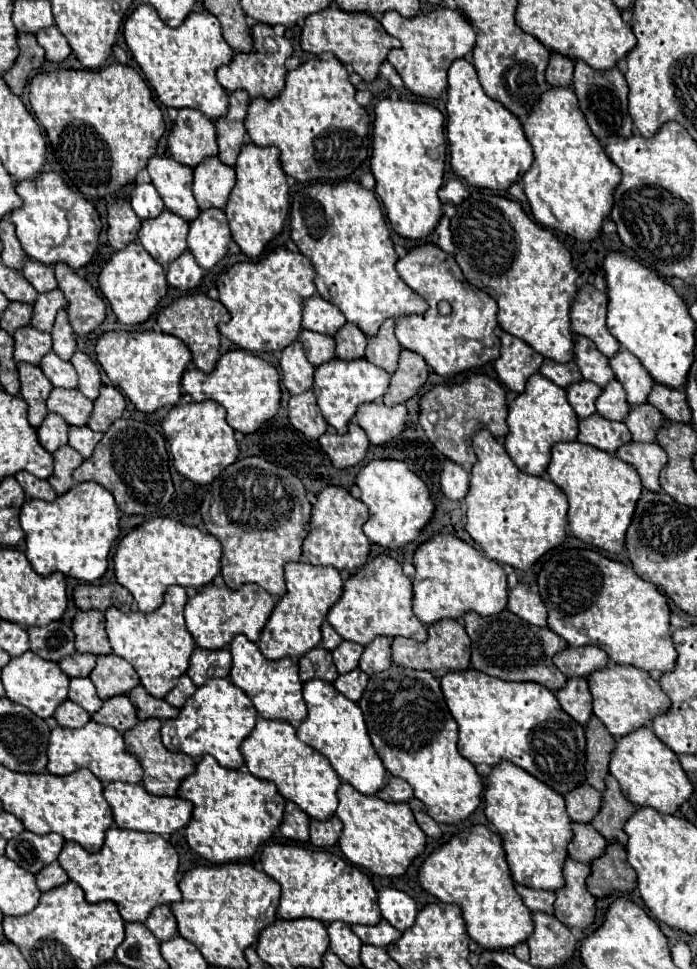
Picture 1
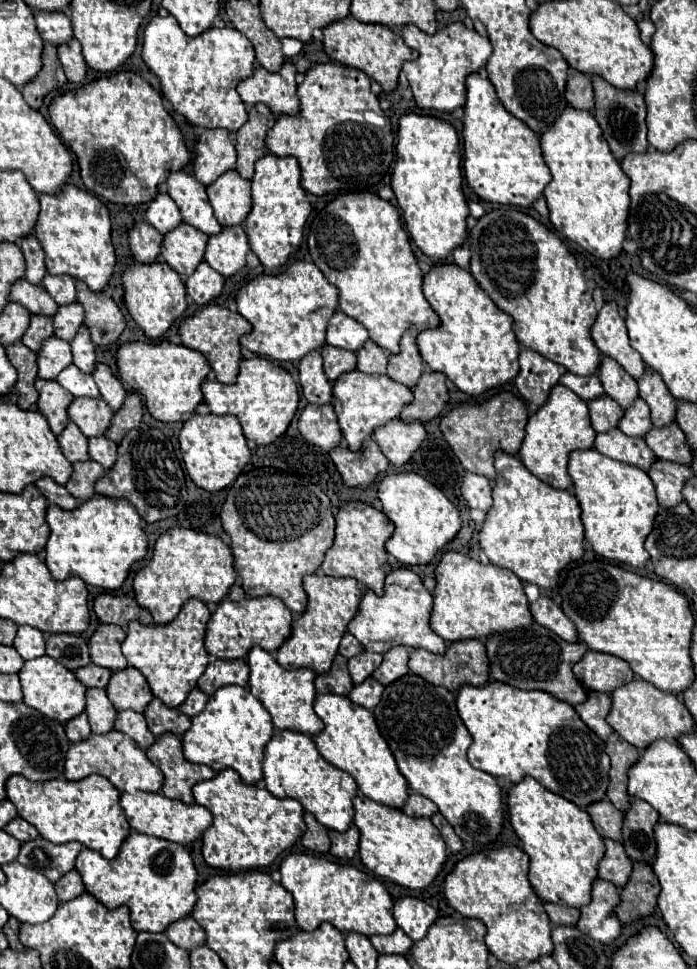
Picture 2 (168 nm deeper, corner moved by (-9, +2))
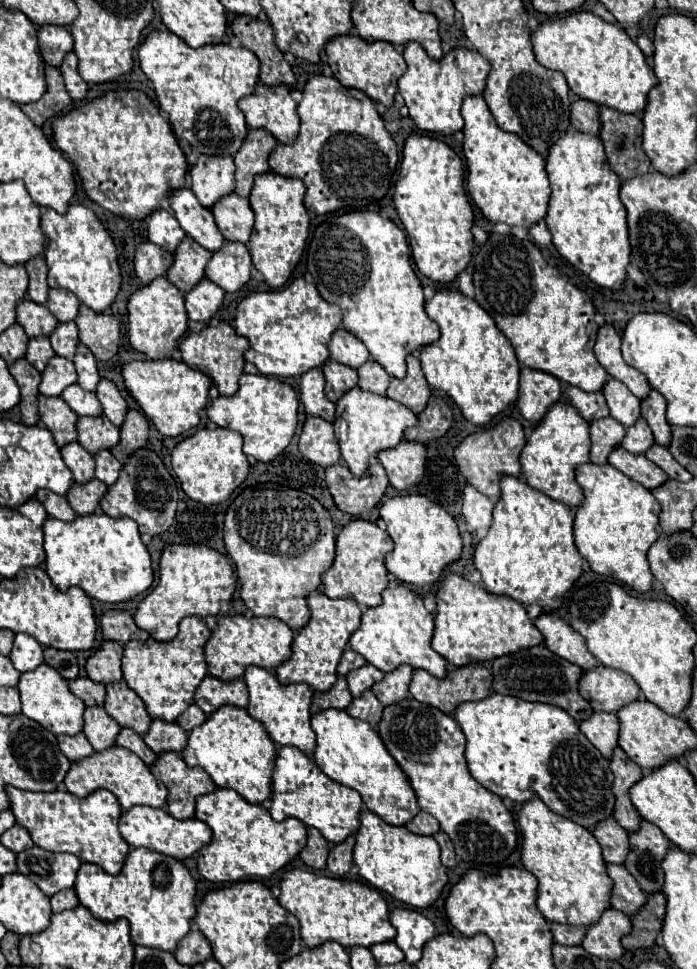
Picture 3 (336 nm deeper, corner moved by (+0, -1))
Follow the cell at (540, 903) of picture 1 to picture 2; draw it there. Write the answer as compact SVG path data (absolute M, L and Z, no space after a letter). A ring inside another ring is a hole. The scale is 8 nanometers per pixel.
M543 901L543 909L547 911L549 919L555 925L575 925L577 919L579 919L579 909L575 909L575 907L565 907L565 905L559 905L559 903Z

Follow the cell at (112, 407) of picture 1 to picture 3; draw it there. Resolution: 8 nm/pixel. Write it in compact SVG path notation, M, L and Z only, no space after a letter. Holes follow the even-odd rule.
M128 410L126 420L120 428L120 444L110 452L124 464L132 450L140 450L148 444L148 420L138 410Z

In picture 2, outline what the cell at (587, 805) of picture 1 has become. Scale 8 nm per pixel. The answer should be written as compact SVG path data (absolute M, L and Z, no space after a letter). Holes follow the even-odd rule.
M611 801L593 803L593 807L585 807L585 811L589 813L589 817L591 817L591 821L593 821L593 825L601 837L621 841L623 813Z

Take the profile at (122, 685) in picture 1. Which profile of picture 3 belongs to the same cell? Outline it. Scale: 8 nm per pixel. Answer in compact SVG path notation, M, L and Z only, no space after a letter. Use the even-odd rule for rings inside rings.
M114 682L106 686L106 702L104 710L116 720L122 728L132 728L140 736L148 732L152 718L148 718L144 702L128 688L126 682Z

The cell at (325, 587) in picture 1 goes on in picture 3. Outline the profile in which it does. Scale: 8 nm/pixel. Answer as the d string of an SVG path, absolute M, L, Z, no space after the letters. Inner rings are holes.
M318 590L308 596L308 608L312 612L312 618L308 626L304 626L294 638L292 656L288 662L282 662L276 668L276 676L282 684L306 682L316 692L328 692L336 682L336 666L348 646L348 638L354 634L356 628L360 628L362 612L354 600L332 600Z

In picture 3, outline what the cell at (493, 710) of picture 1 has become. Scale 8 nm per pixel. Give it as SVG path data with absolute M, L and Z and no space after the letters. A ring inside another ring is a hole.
M494 692L494 694L490 694L488 698L484 698L484 700L480 700L480 702L464 702L464 704L460 704L460 706L456 708L456 714L452 714L452 716L454 716L454 720L458 722L458 726L462 728L464 736L466 736L466 760L468 760L470 774L472 774L484 788L488 788L490 792L494 792L496 796L500 796L500 798L510 798L510 800L516 802L516 804L524 804L524 802L528 802L532 796L538 796L552 812L556 812L556 814L560 814L560 816L564 816L564 818L568 818L568 820L572 820L572 822L576 822L576 824L580 824L580 826L584 826L584 828L590 830L590 832L594 832L594 826L596 826L598 822L612 818L612 814L614 814L614 794L612 794L612 780L614 780L614 776L612 776L612 770L610 770L610 766L608 766L608 760L590 744L590 740L580 732L578 724L574 722L574 718L572 718L566 710L560 710L558 706L550 706L550 704L526 702L526 700L520 700L520 698L514 698L514 696L500 696L500 694Z

